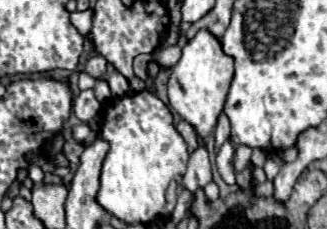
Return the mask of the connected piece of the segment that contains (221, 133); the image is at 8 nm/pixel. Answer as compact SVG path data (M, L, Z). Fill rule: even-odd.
M219 119L217 123L217 129L215 129L215 155L219 153L219 147L223 141L227 141L229 135L227 135L227 119Z

